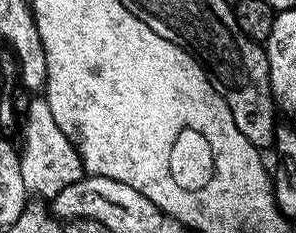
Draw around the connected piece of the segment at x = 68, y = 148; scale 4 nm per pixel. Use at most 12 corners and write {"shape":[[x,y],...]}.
{"shape":[[46,97],[23,116],[22,183],[45,200],[85,176]]}

